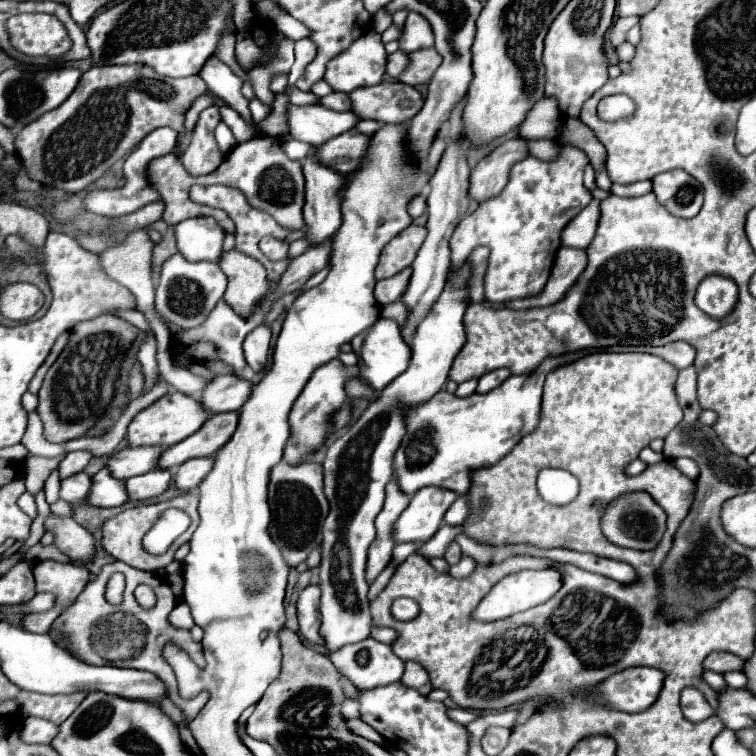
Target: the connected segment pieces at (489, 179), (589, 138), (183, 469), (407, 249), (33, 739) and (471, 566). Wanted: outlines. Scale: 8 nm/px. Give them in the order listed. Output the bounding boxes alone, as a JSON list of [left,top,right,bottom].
[[469,138,527,202],[559,118,611,190],[175,458,215,490],[375,224,427,280],[21,716,57,744],[449,558,475,578]]

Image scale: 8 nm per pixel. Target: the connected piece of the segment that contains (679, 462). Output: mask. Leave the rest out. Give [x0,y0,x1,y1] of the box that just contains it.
[675,458,699,480]

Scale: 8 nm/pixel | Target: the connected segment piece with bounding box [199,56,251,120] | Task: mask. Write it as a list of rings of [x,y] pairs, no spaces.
[[[213,56],[213,58],[207,60],[207,64],[199,72],[199,76],[209,86],[209,92],[213,92],[217,98],[223,98],[245,120],[251,120],[251,114],[249,114],[249,108],[247,108],[249,100],[241,94],[243,80],[239,76],[235,76],[233,70],[227,64],[223,64],[221,60],[217,60]]]

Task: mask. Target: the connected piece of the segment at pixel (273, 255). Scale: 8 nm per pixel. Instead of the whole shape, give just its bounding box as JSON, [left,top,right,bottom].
[259,236,289,260]

